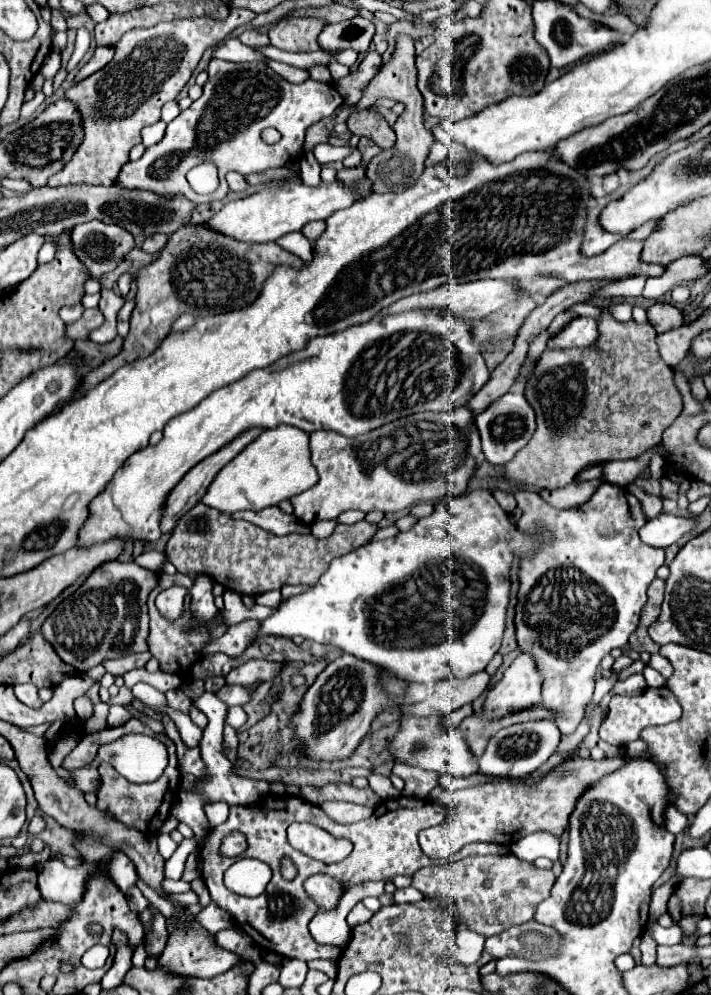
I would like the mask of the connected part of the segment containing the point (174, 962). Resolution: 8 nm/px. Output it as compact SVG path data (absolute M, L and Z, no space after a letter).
M140 878L136 885L148 901L155 905L165 918L175 917L177 919L176 928L173 926L173 930L169 934L167 946L165 946L165 950L163 950L163 954L159 958L159 964L165 964L165 968L173 968L175 972L185 972L185 976L213 978L213 976L223 974L223 972L227 972L233 966L239 966L243 962L243 958L239 954L223 950L221 946L217 946L213 934L209 934L197 920L188 918L184 913L177 912L172 903L162 899L153 888L145 884Z

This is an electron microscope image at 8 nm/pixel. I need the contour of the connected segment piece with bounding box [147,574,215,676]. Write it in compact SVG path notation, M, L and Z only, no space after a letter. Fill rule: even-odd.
M161 574L157 586L151 590L151 594L149 594L147 599L148 613L149 616L151 616L149 650L151 650L153 656L159 658L161 670L165 670L165 672L179 672L179 674L183 674L183 676L187 676L189 668L199 660L199 652L201 652L203 644L209 642L209 628L215 624L215 620L209 622L209 624L205 624L205 626L199 626L199 628L193 630L193 632L183 632L183 630L189 626L189 622L191 622L191 595L189 593L186 595L183 616L181 616L179 620L175 620L175 622L161 618L161 612L155 608L155 596L161 592L161 588L163 588L163 590L165 590L165 588L171 588L171 586L185 586L185 588L191 588L193 586L192 581L193 579L189 578L189 576L185 576L185 574L175 574L175 576L165 576L165 574Z

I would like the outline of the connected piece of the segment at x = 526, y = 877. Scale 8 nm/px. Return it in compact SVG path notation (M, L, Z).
M469 856L453 864L425 866L413 874L413 888L429 898L451 898L455 902L453 908L461 916L461 926L483 936L501 934L511 926L529 922L537 904L549 896L553 882L551 870L539 870L517 856Z

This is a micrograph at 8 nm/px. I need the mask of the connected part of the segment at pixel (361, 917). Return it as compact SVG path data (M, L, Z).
M359 902L359 904L349 912L347 924L353 928L353 926L357 926L357 924L361 924L361 922L367 922L371 916L373 916L373 912L369 912L369 910Z

